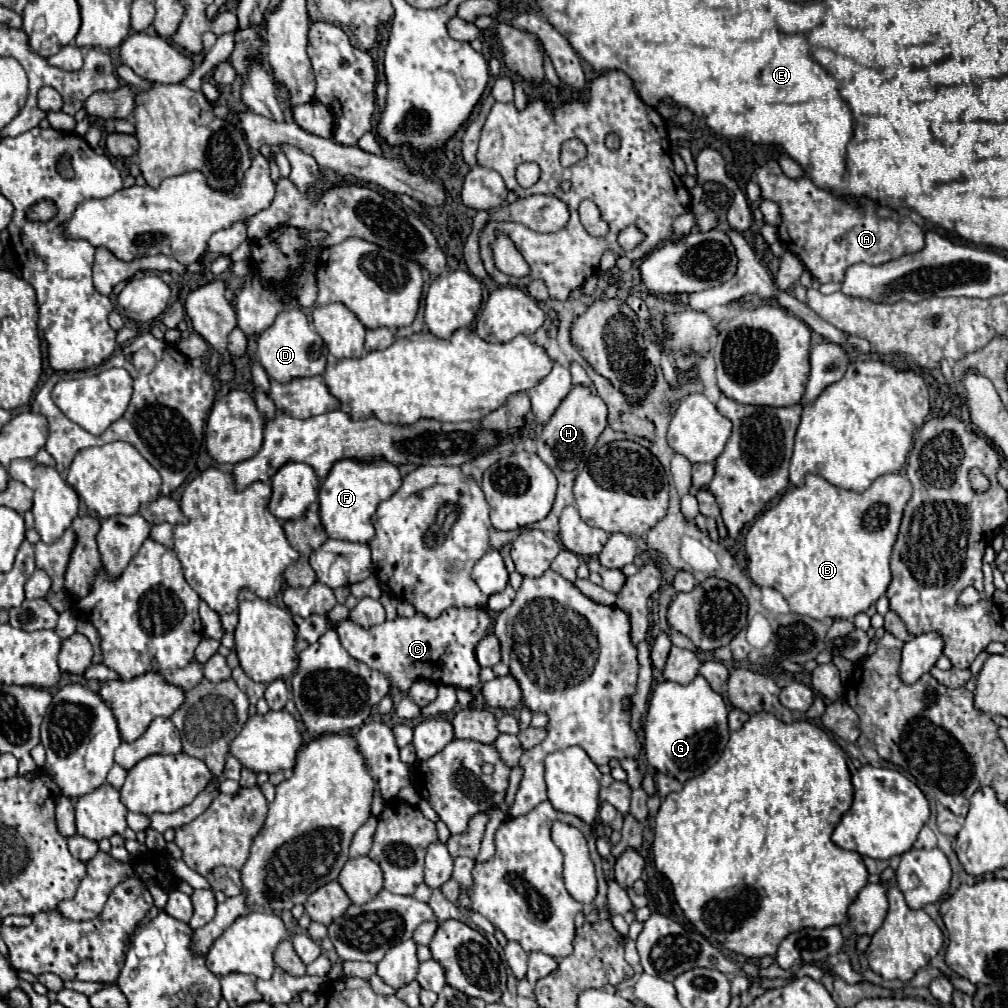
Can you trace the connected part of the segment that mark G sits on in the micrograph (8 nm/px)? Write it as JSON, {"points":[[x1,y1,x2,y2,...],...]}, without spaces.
{"points":[[696,676,690,684,662,682,650,696,648,716,644,722,644,756,646,762,658,772,666,772,680,782,686,782,712,764,718,762,722,750,728,744,728,708,720,694,708,688,702,676]]}

